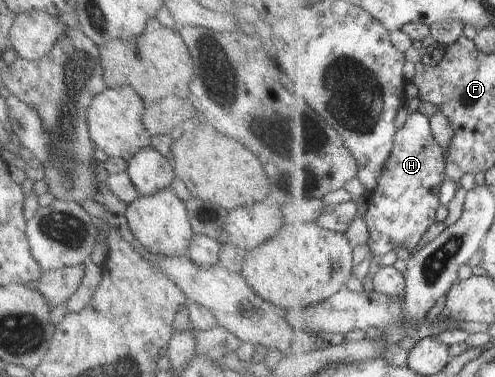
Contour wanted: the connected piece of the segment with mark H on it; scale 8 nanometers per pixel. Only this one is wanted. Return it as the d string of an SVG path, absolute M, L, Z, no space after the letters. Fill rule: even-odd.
M420 110L410 113L403 126L395 136L393 154L381 176L380 184L368 195L368 208L363 216L368 228L368 246L372 255L382 256L396 248L407 248L414 251L418 242L422 240L424 232L437 220L440 204L440 186L448 179L446 174L446 152L433 136L431 117Z

